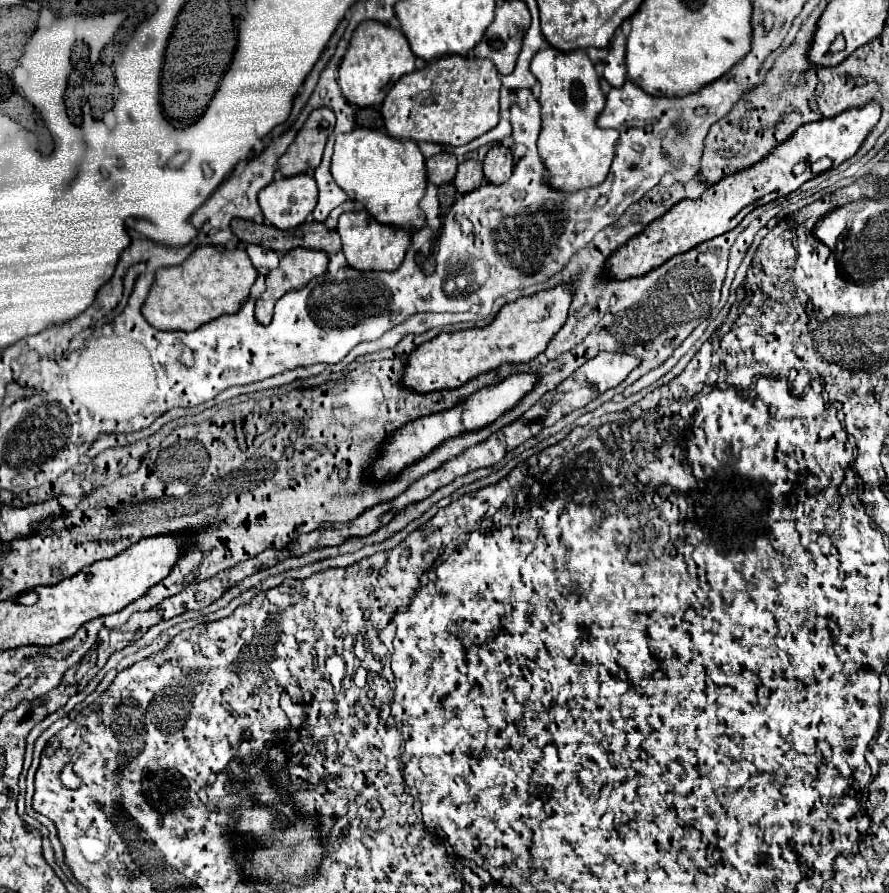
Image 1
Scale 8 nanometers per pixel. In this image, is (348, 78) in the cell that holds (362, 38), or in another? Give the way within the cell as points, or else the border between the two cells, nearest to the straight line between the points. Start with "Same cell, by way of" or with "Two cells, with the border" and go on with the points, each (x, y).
Same cell, by way of (356, 71)

